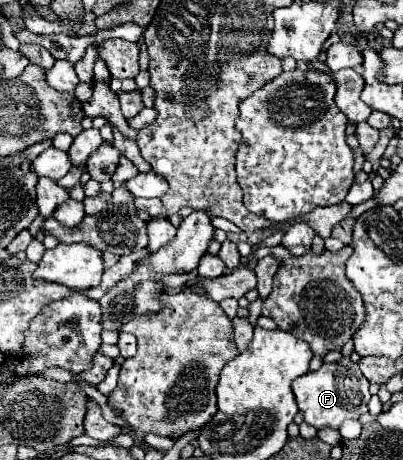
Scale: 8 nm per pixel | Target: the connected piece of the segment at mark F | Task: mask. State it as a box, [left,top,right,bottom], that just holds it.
[292,358,368,428]

